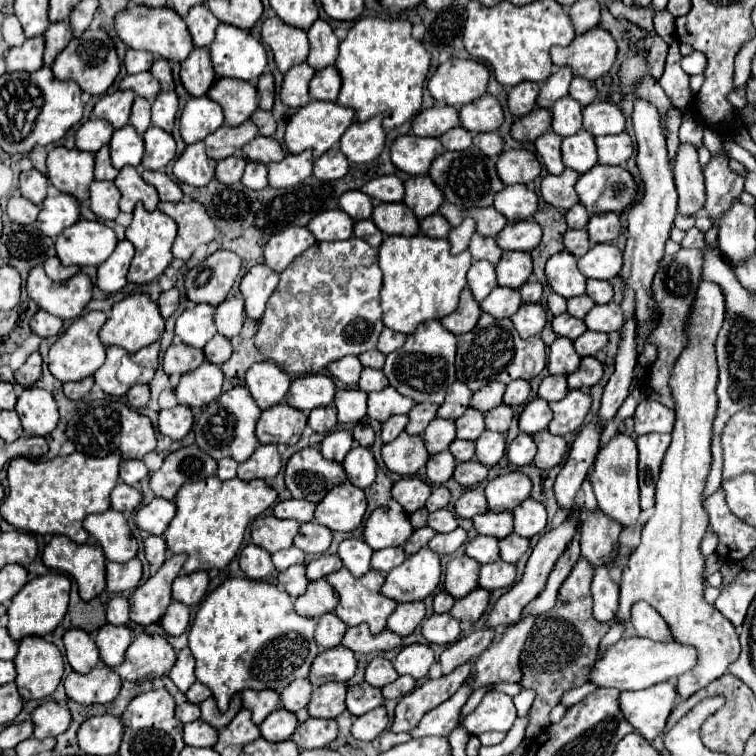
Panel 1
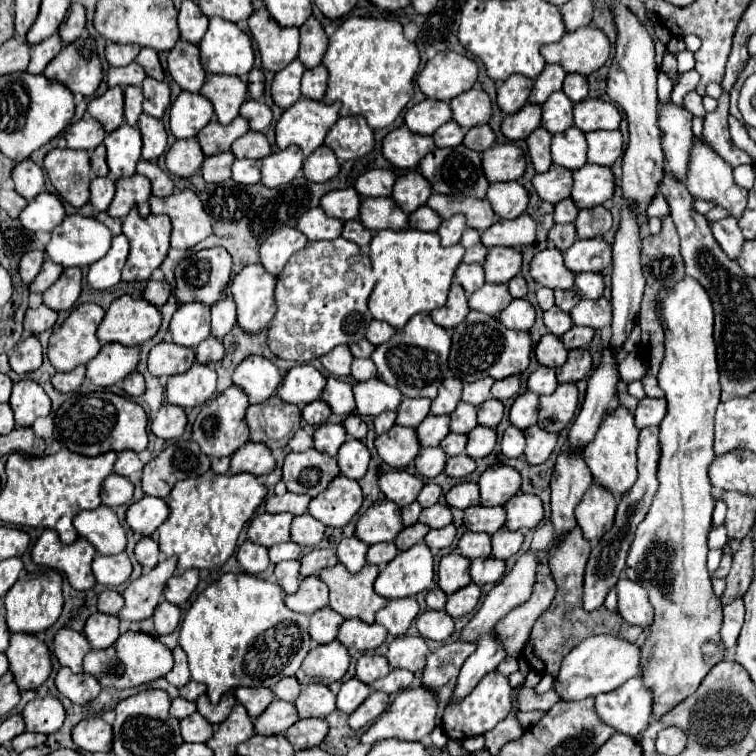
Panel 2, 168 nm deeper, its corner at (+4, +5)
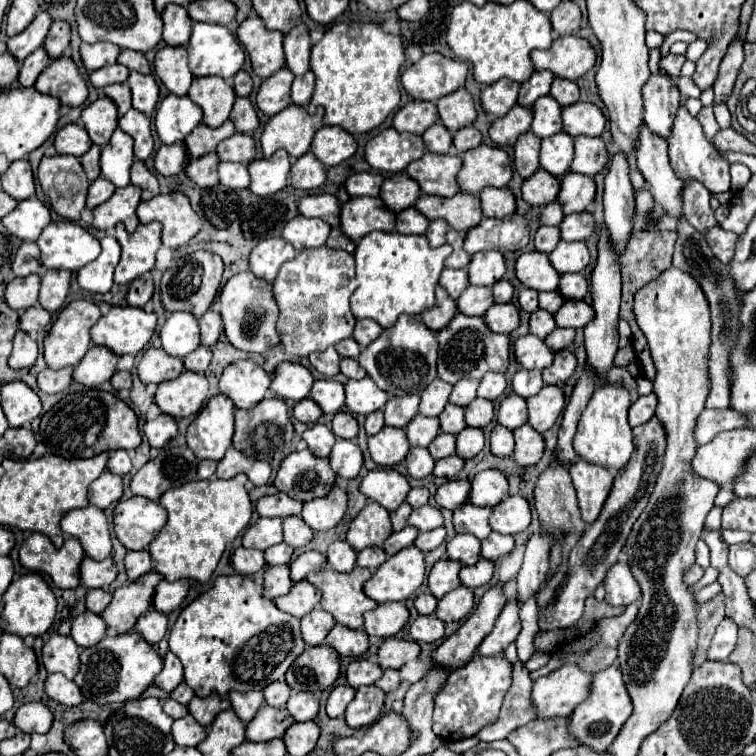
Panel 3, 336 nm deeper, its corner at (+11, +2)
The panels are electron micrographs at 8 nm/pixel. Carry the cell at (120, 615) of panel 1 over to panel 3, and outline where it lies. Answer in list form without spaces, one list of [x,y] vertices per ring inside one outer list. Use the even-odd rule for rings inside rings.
[[[102,588],[88,590],[86,592],[86,608],[94,614],[100,614],[110,604],[110,598],[112,598],[112,594],[108,590],[102,590]]]

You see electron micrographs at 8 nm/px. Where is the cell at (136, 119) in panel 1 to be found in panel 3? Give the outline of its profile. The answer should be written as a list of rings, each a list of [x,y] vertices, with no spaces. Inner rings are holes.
[[[126,82],[124,84],[110,84],[108,88],[102,88],[102,92],[114,100],[114,104],[118,106],[118,116],[124,116],[132,108],[130,90],[128,90]]]

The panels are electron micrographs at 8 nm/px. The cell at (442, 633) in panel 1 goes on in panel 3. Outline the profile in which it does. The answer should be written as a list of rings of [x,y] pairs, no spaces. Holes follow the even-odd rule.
[[[434,614],[418,616],[410,626],[410,638],[414,642],[438,642],[444,638],[444,622]]]

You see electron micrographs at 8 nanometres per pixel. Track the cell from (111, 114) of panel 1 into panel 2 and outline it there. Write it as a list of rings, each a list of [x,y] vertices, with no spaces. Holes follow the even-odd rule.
[[[121,87],[107,89],[101,97],[89,101],[87,111],[103,125],[107,133],[115,131],[123,123],[123,89]]]

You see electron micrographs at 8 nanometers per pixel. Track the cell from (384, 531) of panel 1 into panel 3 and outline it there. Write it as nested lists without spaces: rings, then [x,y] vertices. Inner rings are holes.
[[[368,502],[364,510],[350,522],[346,542],[356,552],[360,552],[368,546],[382,546],[390,532],[392,524],[388,518],[388,510],[376,502]]]

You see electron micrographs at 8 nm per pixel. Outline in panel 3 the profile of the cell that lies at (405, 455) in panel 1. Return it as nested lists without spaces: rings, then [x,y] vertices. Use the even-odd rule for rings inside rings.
[[[384,426],[378,434],[368,438],[368,448],[376,464],[390,468],[400,464],[406,458],[410,444],[406,438],[406,430]]]

